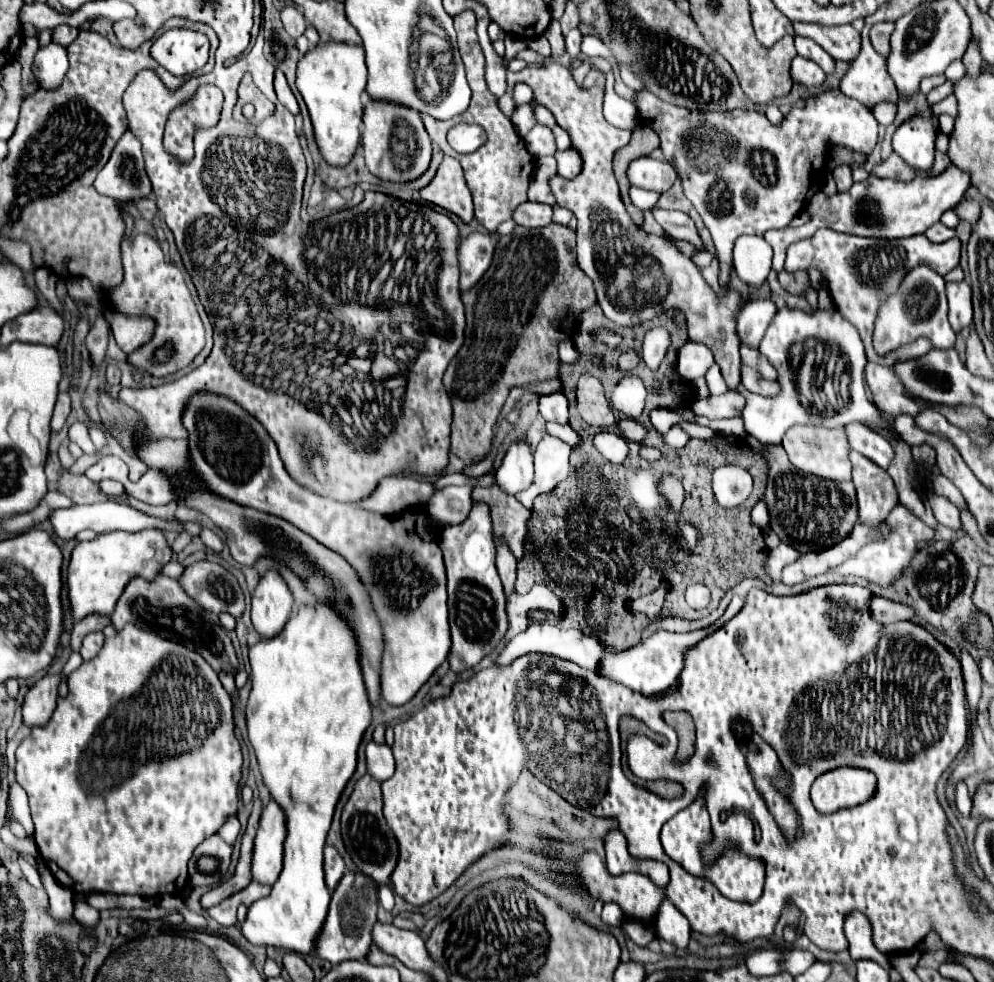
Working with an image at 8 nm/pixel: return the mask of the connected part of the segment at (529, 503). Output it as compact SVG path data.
M545 435L535 449L535 477L533 483L515 495L519 503L527 509L533 507L533 501L541 493L549 493L559 485L569 473L569 453L571 447L551 435Z

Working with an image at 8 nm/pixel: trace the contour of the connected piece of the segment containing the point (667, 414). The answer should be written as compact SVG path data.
M663 408L652 410L649 417L651 424L662 434L667 433L673 425L684 421L674 411Z

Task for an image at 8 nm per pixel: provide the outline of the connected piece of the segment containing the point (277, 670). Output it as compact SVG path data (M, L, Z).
M317 601L315 605L297 607L279 635L253 645L249 649L249 661L253 679L247 705L249 741L255 749L259 771L271 791L271 797L287 815L287 841L283 871L273 885L271 895L251 905L243 923L243 935L251 945L271 945L313 955L331 899L323 869L325 837L341 791L355 773L357 749L371 723L371 705L359 665L359 645L349 623L343 621L331 605Z

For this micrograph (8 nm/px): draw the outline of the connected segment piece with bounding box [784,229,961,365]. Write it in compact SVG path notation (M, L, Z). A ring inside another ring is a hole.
M830 229L830 231L817 231L813 237L791 246L791 252L787 252L786 255L784 269L793 273L797 269L817 267L823 273L841 315L859 329L859 335L865 343L867 361L893 365L895 361L901 361L901 359L919 359L919 357L927 355L933 345L931 345L931 341L921 339L917 343L905 345L903 351L893 351L887 357L879 357L871 345L871 333L873 333L873 323L875 323L875 313L877 313L879 301L883 301L891 291L897 289L897 283L903 279L903 273L907 273L907 269L913 269L917 265L917 261L929 265L941 277L947 275L951 269L955 269L959 265L959 249L961 249L959 237L953 237L945 243L931 243L931 241L927 241L925 235L915 235L915 237L897 239L897 241L883 241L883 249L881 249L881 239L843 235L843 233L837 233Z

